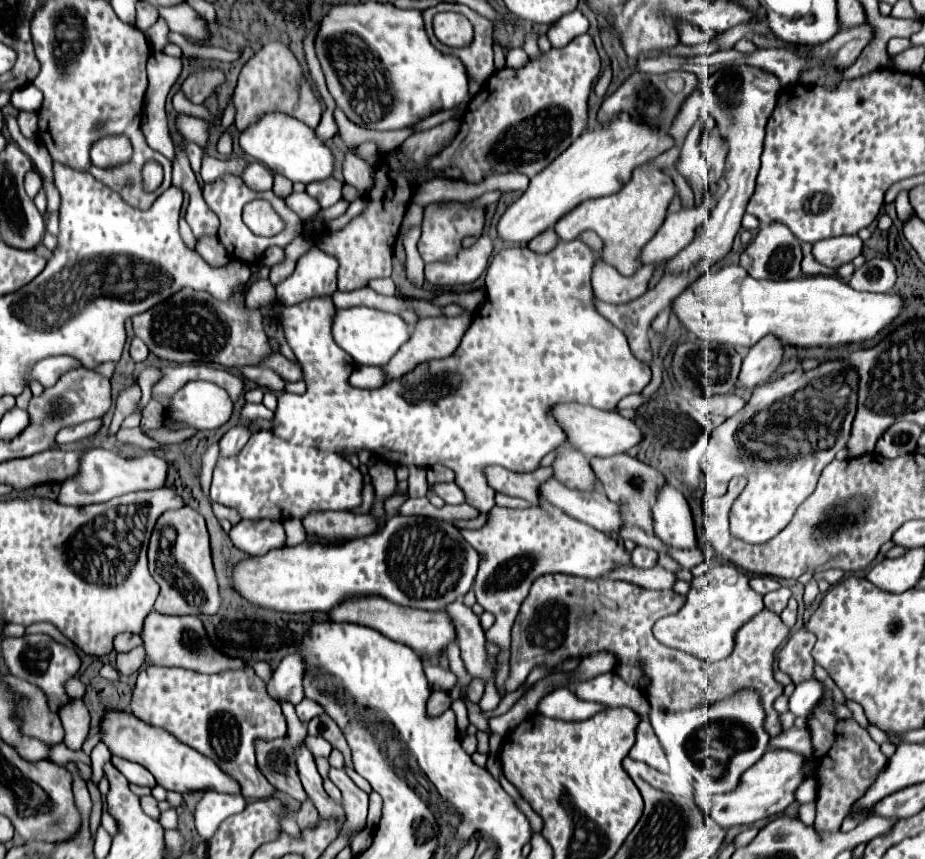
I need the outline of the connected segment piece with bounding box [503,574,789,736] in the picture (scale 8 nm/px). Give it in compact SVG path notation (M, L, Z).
M543 574L533 582L511 628L511 662L503 690L507 694L517 690L525 682L527 674L539 664L553 668L567 658L581 658L609 650L625 664L645 660L641 670L649 678L647 700L651 706L657 702L673 712L711 706L743 688L753 688L765 710L763 728L769 736L777 736L781 732L781 724L777 720L779 714L773 710L773 702L783 694L783 686L773 678L773 660L775 650L787 638L789 628L775 612L765 608L737 632L735 652L727 660L707 664L681 650L663 646L651 632L653 620L679 610L683 604L685 596L673 590L645 590L629 582Z

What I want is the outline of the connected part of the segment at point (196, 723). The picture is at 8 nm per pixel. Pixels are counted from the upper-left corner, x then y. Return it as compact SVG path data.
M243 664L237 670L223 670L217 674L199 674L185 668L155 668L147 666L139 672L137 684L133 688L133 700L131 710L137 718L151 722L157 728L169 730L175 738L179 738L183 744L195 748L203 756L211 758L219 768L223 768L225 774L229 774L233 780L237 780L241 788L243 798L269 798L275 794L275 788L267 782L267 778L259 772L255 762L255 740L273 740L283 738L287 734L285 716L281 712L281 706L267 696L265 682L255 674L251 664Z

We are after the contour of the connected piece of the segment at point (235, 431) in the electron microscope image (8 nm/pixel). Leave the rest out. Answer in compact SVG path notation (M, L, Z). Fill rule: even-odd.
M237 424L235 428L231 428L219 442L219 456L223 458L231 458L231 456L237 456L239 450L247 444L251 432L247 428L243 428L241 424Z

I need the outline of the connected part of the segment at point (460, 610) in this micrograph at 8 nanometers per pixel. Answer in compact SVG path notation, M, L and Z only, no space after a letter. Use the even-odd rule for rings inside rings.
M461 600L447 604L445 612L451 616L451 622L455 626L457 642L461 648L461 658L467 666L467 672L473 678L489 680L491 668L487 668L485 632L479 624L479 616L475 616L473 610L469 606L465 606Z

